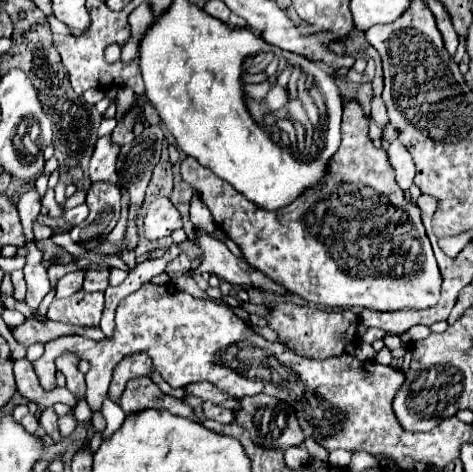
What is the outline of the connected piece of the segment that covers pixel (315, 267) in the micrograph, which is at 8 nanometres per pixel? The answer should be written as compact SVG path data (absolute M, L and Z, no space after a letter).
M345 102L343 110L343 142L339 152L333 156L323 184L307 190L287 208L279 212L267 212L255 208L243 194L231 184L217 178L211 170L203 168L195 158L185 158L181 164L183 180L193 186L203 204L211 210L217 228L221 228L239 248L253 268L259 268L271 280L287 286L291 294L299 294L307 302L323 304L329 308L371 308L381 312L401 308L427 308L439 300L441 274L425 234L419 222L421 212L415 204L405 200L403 190L393 178L393 168L383 148L375 148L369 140L369 118L357 102Z

